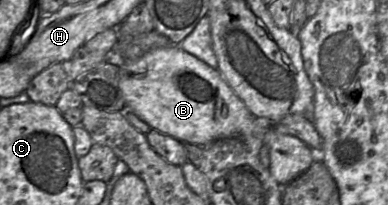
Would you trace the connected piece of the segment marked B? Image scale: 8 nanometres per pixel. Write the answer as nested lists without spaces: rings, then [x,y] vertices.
[[[179,46],[152,49],[137,60],[116,61],[116,64],[126,107],[151,129],[197,146],[235,135],[260,136],[268,147],[268,168],[280,186],[288,185],[316,160],[317,153],[299,138],[282,134],[273,123],[256,118],[217,69]]]

